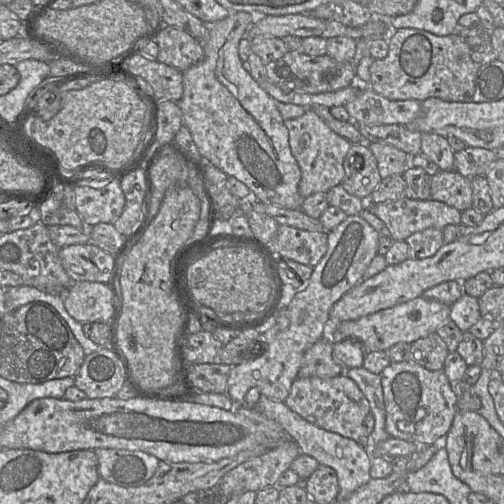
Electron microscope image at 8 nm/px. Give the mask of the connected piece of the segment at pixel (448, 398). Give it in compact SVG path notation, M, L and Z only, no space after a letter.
M402 361L391 363L380 375L386 409L385 428L390 437L419 446L433 445L439 438L446 437L458 409L454 387L444 369L429 371Z

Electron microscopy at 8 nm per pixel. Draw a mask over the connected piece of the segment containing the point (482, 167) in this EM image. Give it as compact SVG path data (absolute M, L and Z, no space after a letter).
M468 146L455 152L454 170L469 178L485 176L497 159L494 150Z

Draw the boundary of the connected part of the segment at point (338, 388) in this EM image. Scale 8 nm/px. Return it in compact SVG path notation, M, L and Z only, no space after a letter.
M345 374L329 379L297 377L284 402L310 423L350 438L363 448L370 449L370 435L364 428L364 419L371 412L370 404L358 385Z

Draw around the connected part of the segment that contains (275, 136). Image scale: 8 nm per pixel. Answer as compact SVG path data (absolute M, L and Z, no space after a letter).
M238 11L217 22L205 23L208 40L203 43L204 58L183 71L183 95L177 103L183 114L183 125L189 129L201 156L227 176L244 183L252 199L286 209L301 209L305 199L298 191L301 170L291 153L289 131L277 108L277 101L254 80L239 57L240 40L247 36L248 29L254 23L265 16L258 11Z

